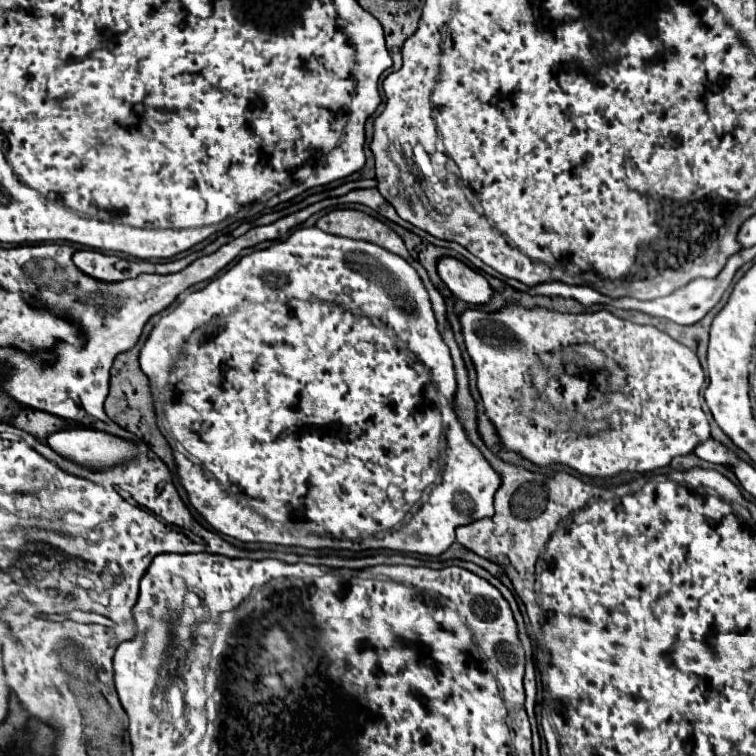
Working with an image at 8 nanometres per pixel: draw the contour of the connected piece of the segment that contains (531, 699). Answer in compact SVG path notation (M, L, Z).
M527 659L527 667L525 667L525 679L523 679L523 685L525 685L525 693L527 693L527 715L529 715L529 721L531 721L531 727L533 727L533 749L539 749L539 733L537 733L537 721L535 721L535 713L533 713L533 707L535 707L535 693L537 693L537 683L535 683L535 667L533 667L533 661Z

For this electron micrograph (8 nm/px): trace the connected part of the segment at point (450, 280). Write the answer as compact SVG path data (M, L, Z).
M443 257L439 259L437 265L439 277L443 279L443 283L451 289L451 293L469 303L469 305L487 305L493 297L493 289L489 285L489 281L477 273L475 269L467 267L465 263L453 259L453 257Z

